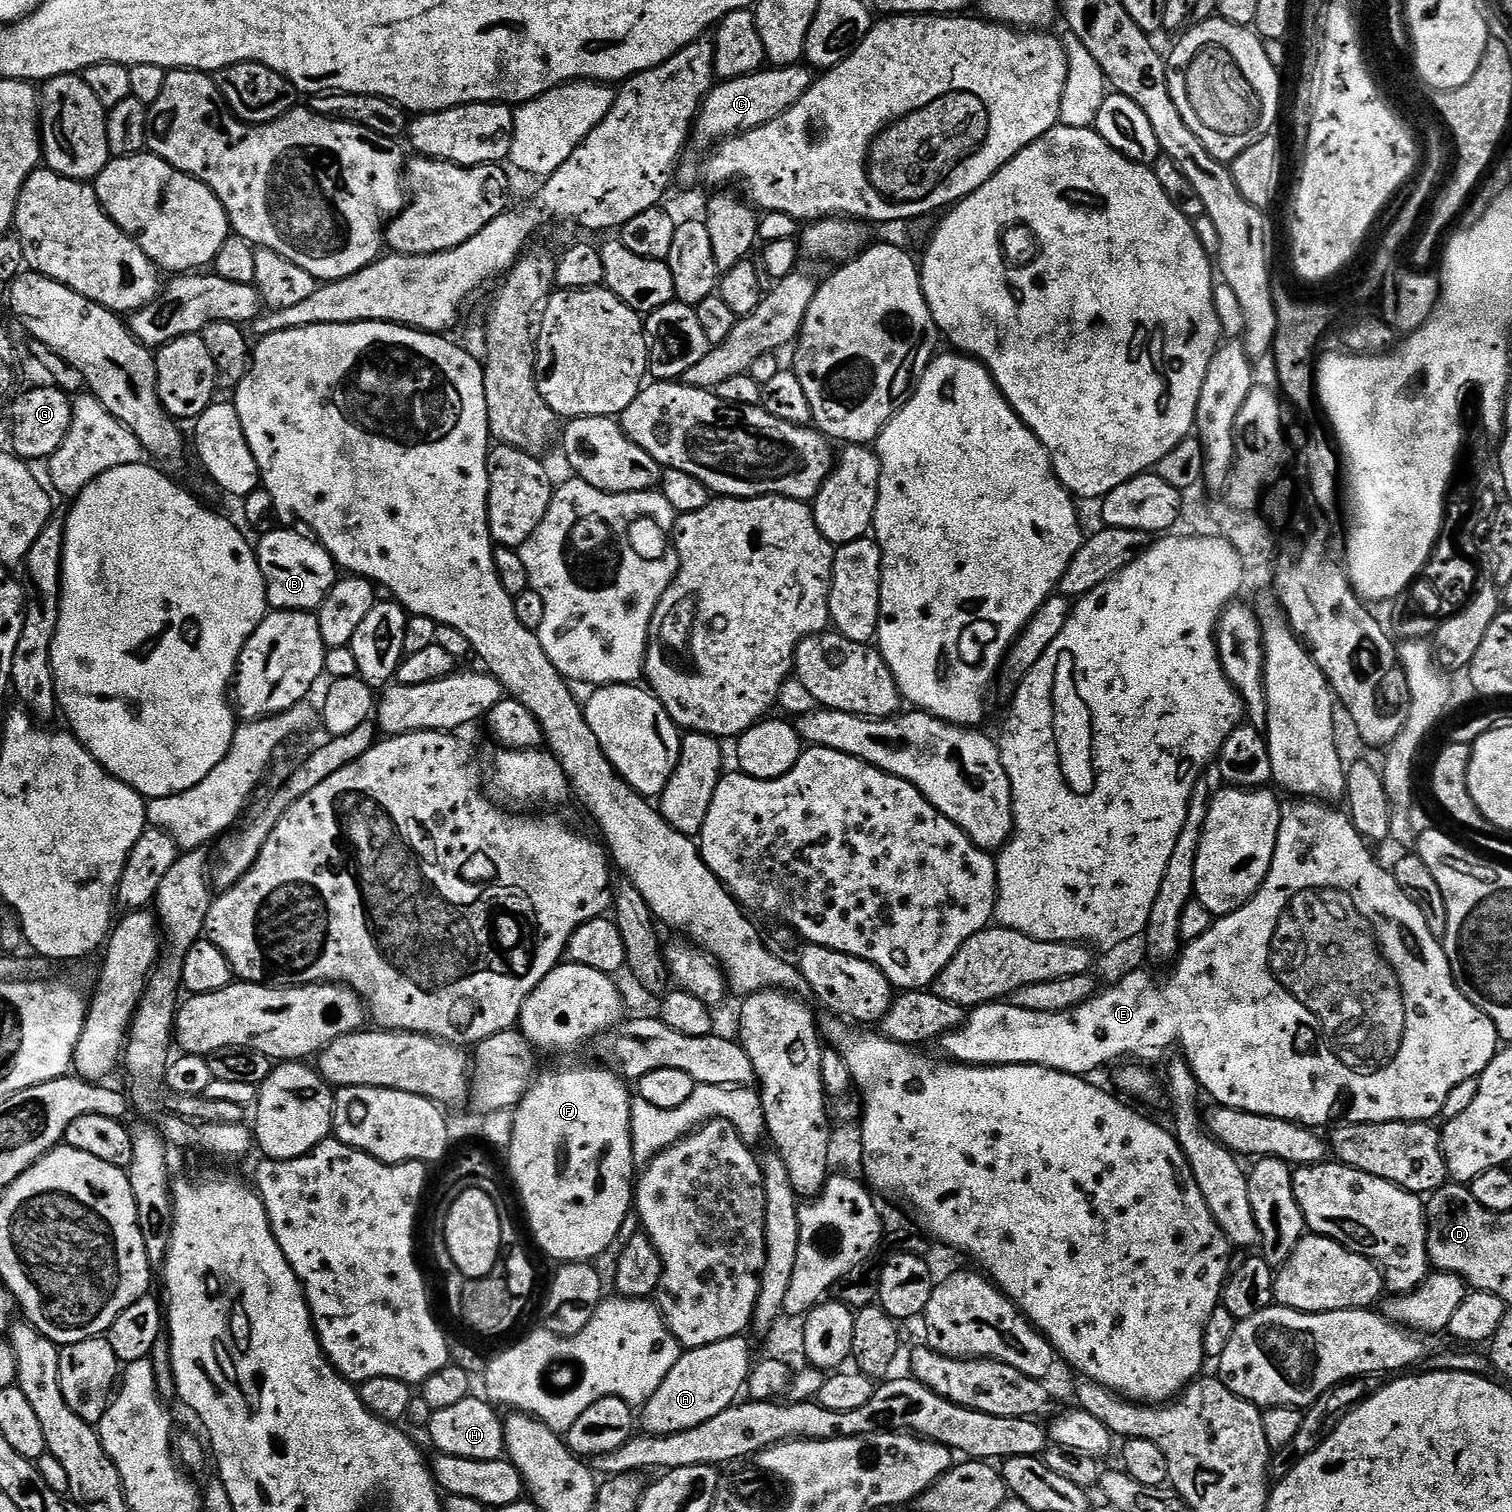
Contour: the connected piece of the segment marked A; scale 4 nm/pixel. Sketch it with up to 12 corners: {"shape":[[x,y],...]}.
{"shape":[[744,1336],[687,1349],[642,1406],[643,1431],[678,1434],[737,1403]]}

